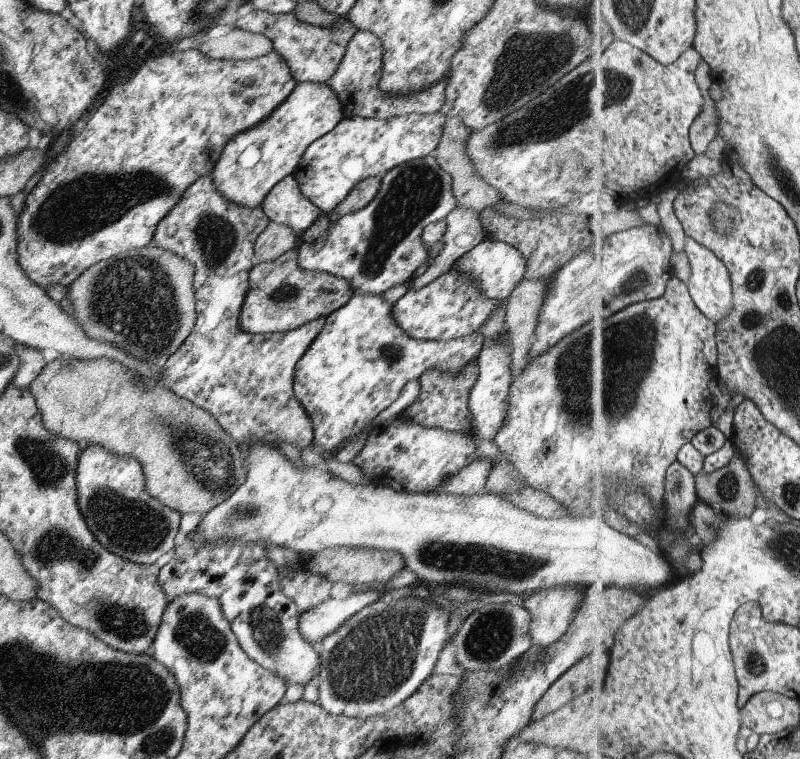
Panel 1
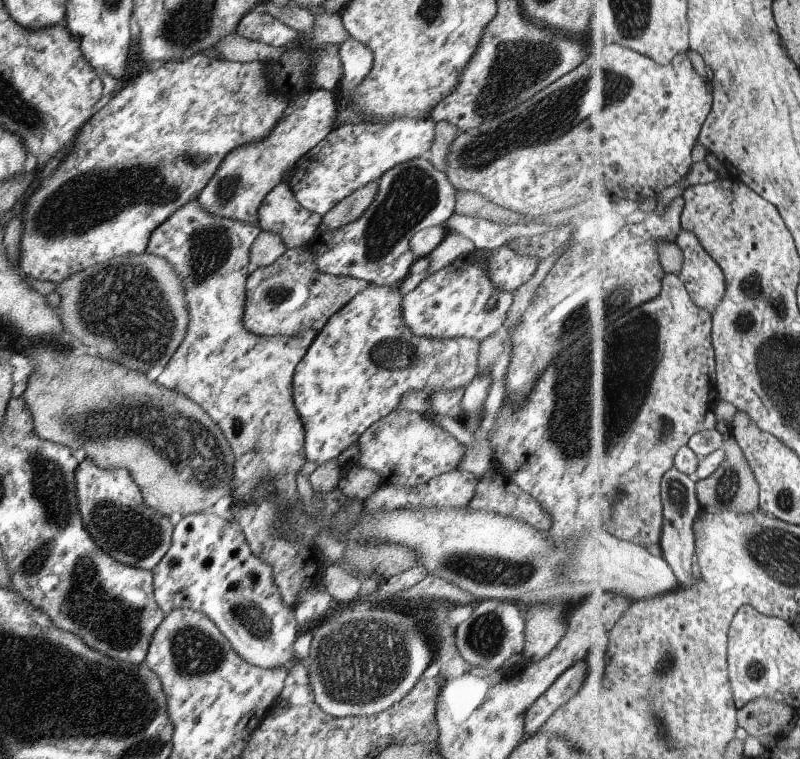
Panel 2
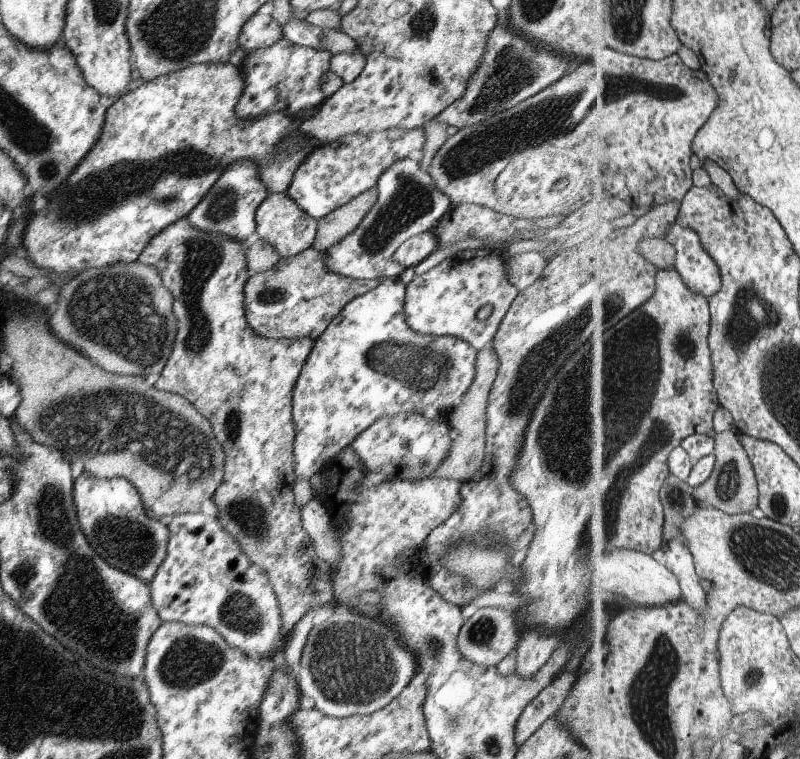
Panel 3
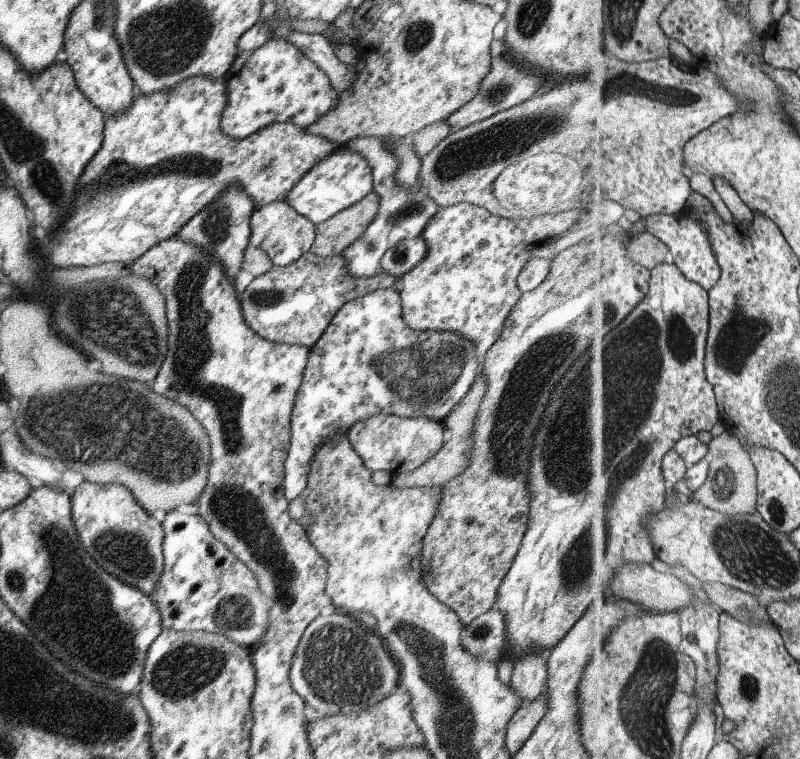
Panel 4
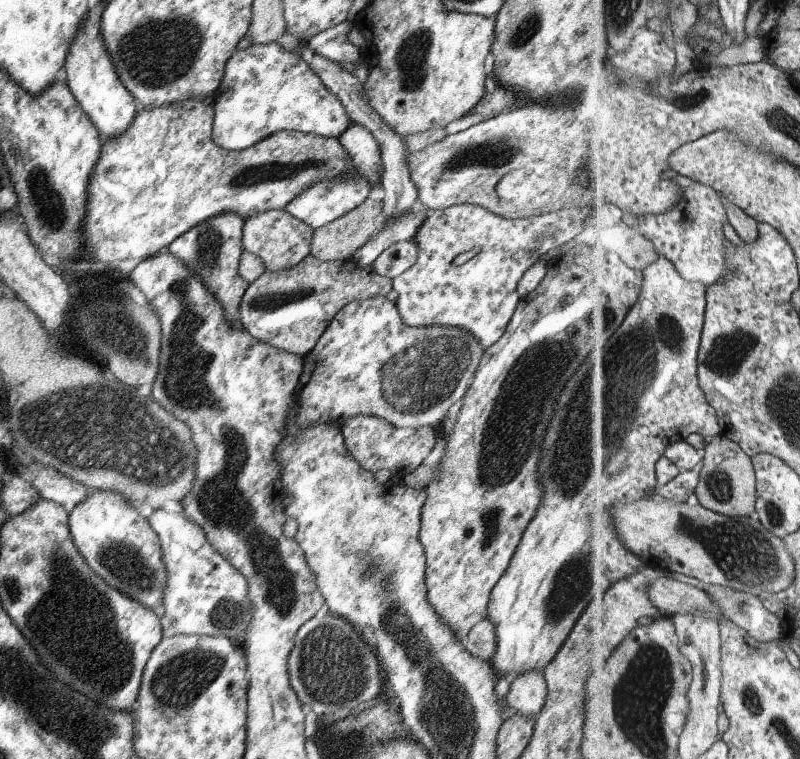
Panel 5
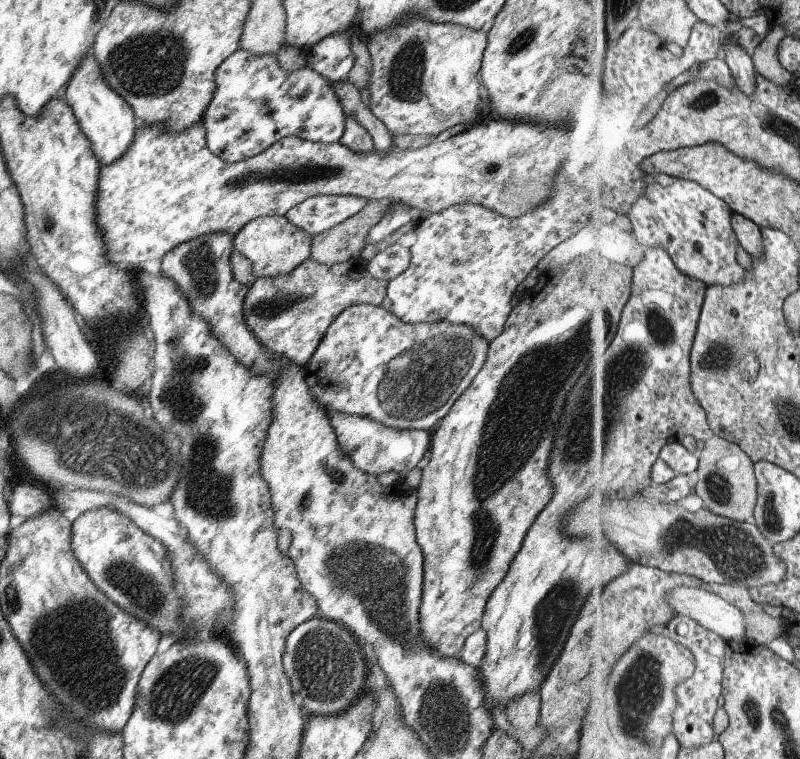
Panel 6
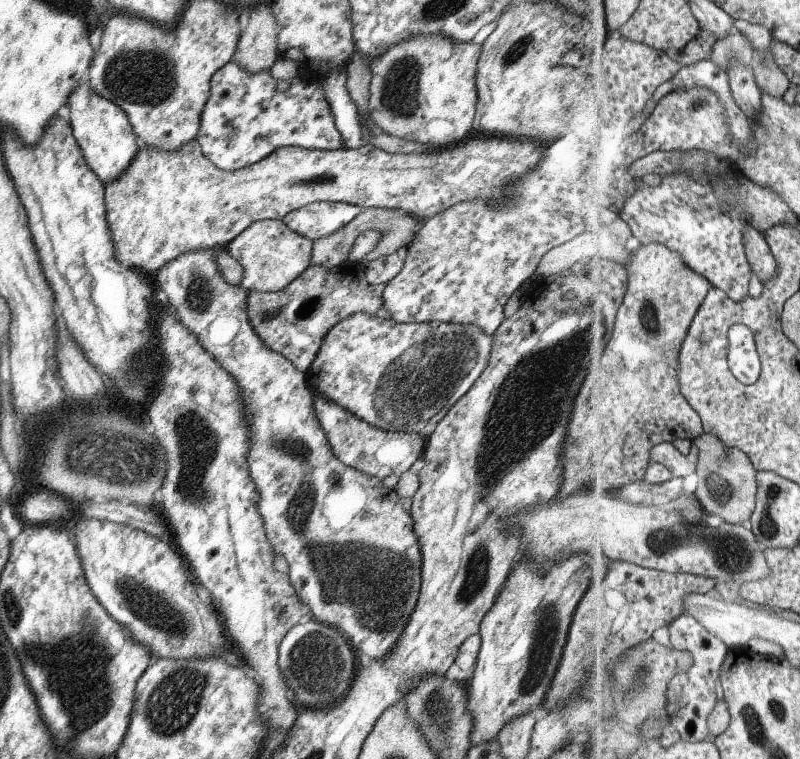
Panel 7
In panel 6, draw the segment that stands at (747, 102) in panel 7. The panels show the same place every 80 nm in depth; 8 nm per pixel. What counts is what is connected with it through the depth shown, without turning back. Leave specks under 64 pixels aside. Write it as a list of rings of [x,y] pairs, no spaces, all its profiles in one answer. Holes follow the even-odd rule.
[[[727,8],[727,10],[728,17],[725,27],[727,33],[722,34],[723,46],[716,59],[724,59],[727,62],[735,84],[748,96],[756,89],[756,72],[751,56],[766,36],[757,34],[751,28],[740,24],[743,18],[740,18],[733,9]],[[739,25],[741,27],[738,31],[731,32],[733,26]]]

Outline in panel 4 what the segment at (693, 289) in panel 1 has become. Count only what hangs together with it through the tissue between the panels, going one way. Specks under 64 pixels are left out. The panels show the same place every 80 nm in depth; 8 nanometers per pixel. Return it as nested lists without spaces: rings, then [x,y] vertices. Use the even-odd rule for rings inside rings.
[[[684,209],[677,215],[650,215],[645,224],[646,232],[657,236],[661,242],[667,244],[673,256],[672,262],[684,273],[689,281],[697,282],[703,286],[707,293],[716,287],[721,279],[722,269],[713,252],[711,236],[703,224],[703,218],[699,218],[697,212],[688,212]]]

